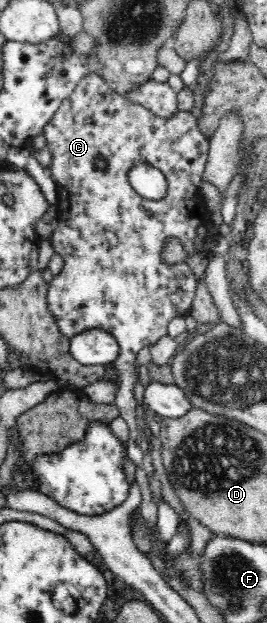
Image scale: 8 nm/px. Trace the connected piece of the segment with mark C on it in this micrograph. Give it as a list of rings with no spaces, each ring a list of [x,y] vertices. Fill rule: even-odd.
[[[89,73],[79,80],[79,83],[75,86],[71,95],[68,95],[67,99],[62,101],[59,109],[50,119],[50,123],[43,129],[43,135],[47,140],[46,147],[51,154],[51,162],[47,165],[46,171],[57,185],[56,188],[59,198],[58,212],[61,219],[59,225],[55,228],[55,231],[47,240],[49,245],[53,248],[54,253],[57,253],[59,257],[62,257],[63,263],[65,264],[62,273],[57,277],[53,277],[48,285],[47,302],[49,302],[51,314],[55,314],[55,322],[59,324],[59,330],[61,330],[61,332],[66,336],[71,338],[74,335],[83,333],[83,331],[100,329],[106,331],[118,341],[119,355],[117,359],[115,359],[113,365],[119,384],[116,391],[114,405],[117,407],[117,410],[119,410],[120,418],[124,419],[125,423],[128,425],[129,441],[127,441],[127,445],[125,446],[125,453],[127,453],[129,458],[131,458],[131,461],[135,463],[135,466],[138,466],[142,463],[143,455],[145,455],[147,447],[143,442],[143,430],[140,426],[140,407],[135,398],[135,387],[137,387],[137,383],[139,383],[140,367],[137,364],[137,357],[139,357],[139,351],[141,351],[141,349],[145,349],[145,347],[149,348],[158,339],[161,339],[161,337],[168,334],[168,323],[172,319],[189,316],[189,311],[191,311],[195,299],[196,283],[198,282],[198,279],[195,276],[196,273],[193,273],[193,269],[191,269],[189,265],[181,263],[178,265],[169,265],[169,267],[167,267],[167,265],[161,261],[163,239],[167,239],[167,237],[177,237],[177,239],[181,239],[181,241],[185,243],[185,250],[187,250],[187,253],[191,256],[195,255],[195,253],[197,253],[197,255],[199,255],[199,253],[203,255],[203,252],[199,251],[195,246],[197,245],[195,241],[197,241],[197,237],[199,237],[199,229],[201,229],[201,227],[207,231],[207,236],[211,240],[211,244],[212,239],[214,237],[219,237],[220,235],[219,231],[214,234],[208,233],[211,224],[211,212],[206,208],[206,203],[204,202],[201,192],[201,185],[204,182],[203,177],[208,161],[210,144],[198,127],[198,118],[195,118],[191,112],[177,110],[174,114],[171,114],[166,118],[156,116],[150,111],[147,111],[143,106],[128,103],[121,94],[113,91],[102,80],[102,78],[97,75],[97,73]],[[98,161],[105,162],[105,167],[103,169],[97,167]],[[141,165],[151,165],[151,167],[159,169],[166,176],[168,193],[164,199],[151,202],[135,194],[133,187],[130,185],[129,173],[136,166]]]

